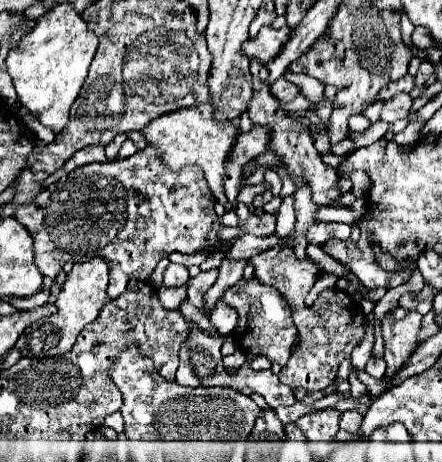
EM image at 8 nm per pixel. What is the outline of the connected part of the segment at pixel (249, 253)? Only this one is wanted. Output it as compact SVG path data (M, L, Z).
M273 233L271 237L255 237L255 235L243 235L237 237L231 249L227 251L227 259L249 259L257 253L263 253L267 249L273 249L275 245L287 245L287 239Z

